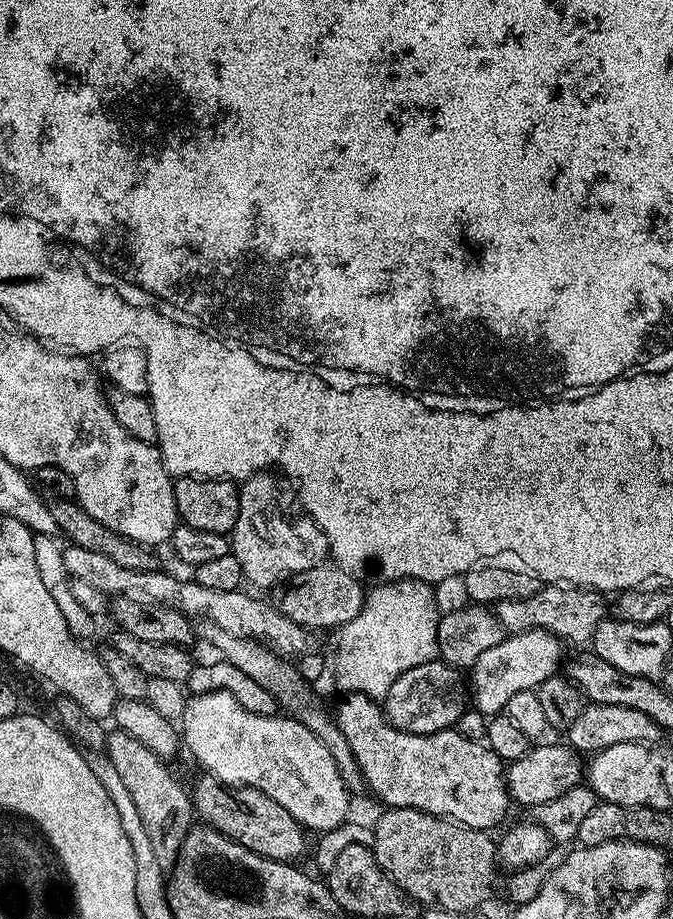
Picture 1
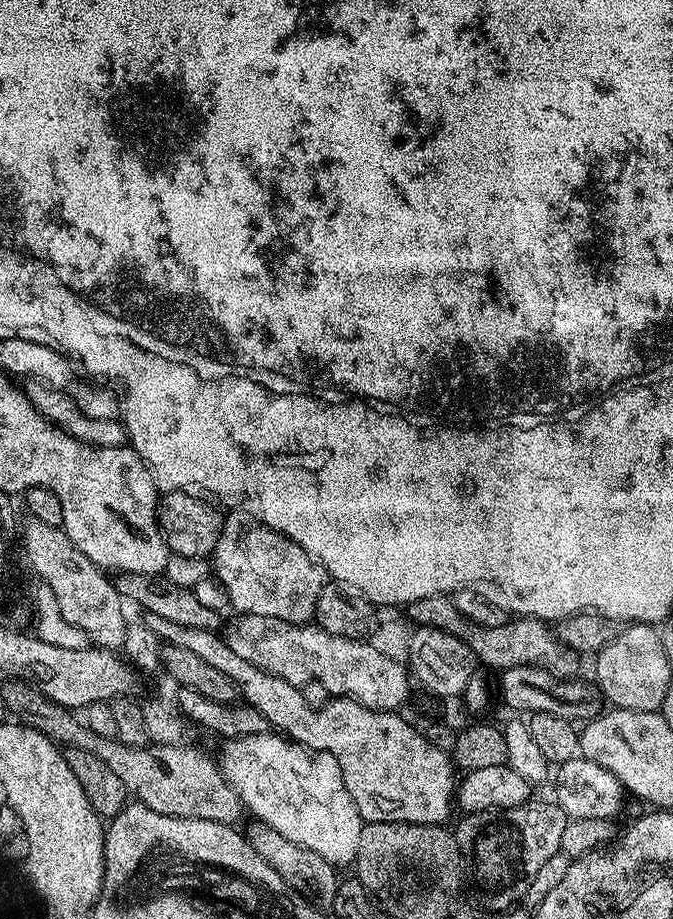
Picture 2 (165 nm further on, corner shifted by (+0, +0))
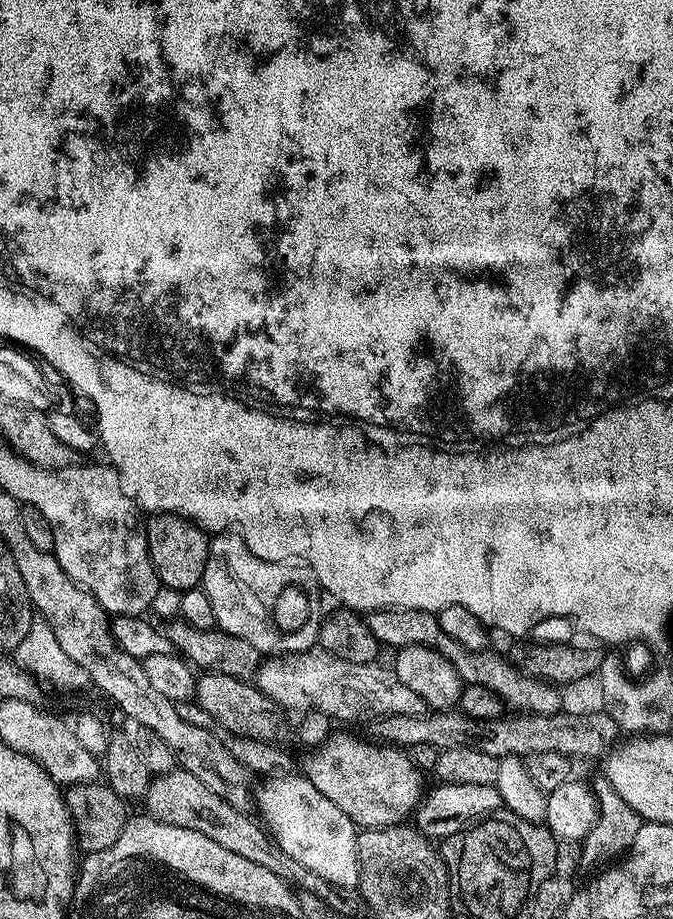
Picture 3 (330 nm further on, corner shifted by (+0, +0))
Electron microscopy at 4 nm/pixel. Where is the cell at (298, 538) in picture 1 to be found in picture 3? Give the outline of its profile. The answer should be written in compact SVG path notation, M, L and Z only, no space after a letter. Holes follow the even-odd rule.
M229 530L211 537L202 587L214 606L216 628L250 642L261 654L306 652L317 647L322 589L303 563L266 562L250 554L244 539Z

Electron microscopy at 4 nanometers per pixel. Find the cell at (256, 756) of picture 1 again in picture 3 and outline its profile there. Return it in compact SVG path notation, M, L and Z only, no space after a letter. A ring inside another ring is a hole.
M294 774L289 778L275 779L269 786L264 798L259 799L265 825L271 829L271 835L280 848L285 850L295 861L310 869L314 874L324 878L332 885L355 888L360 882L360 859L357 856L358 829L353 820L342 814L338 806L330 801L311 783L306 776Z

